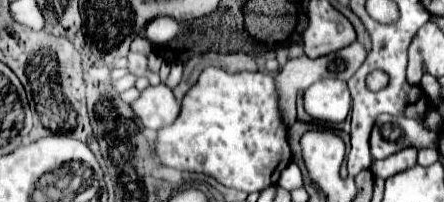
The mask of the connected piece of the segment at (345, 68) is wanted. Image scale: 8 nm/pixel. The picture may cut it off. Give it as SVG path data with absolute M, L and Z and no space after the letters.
M355 41L353 45L337 51L337 53L329 53L329 55L323 55L323 57L317 57L317 59L311 59L307 55L301 55L297 59L289 59L283 69L275 75L275 83L279 87L279 95L281 95L281 107L283 107L283 117L285 117L285 123L289 125L289 107L293 107L293 101L295 101L295 95L303 89L307 89L309 85L313 85L315 81L319 79L325 79L325 77L337 77L337 79L351 79L355 75L355 71L361 67L361 63L365 61L367 57L367 49L365 45L361 45L359 41Z

